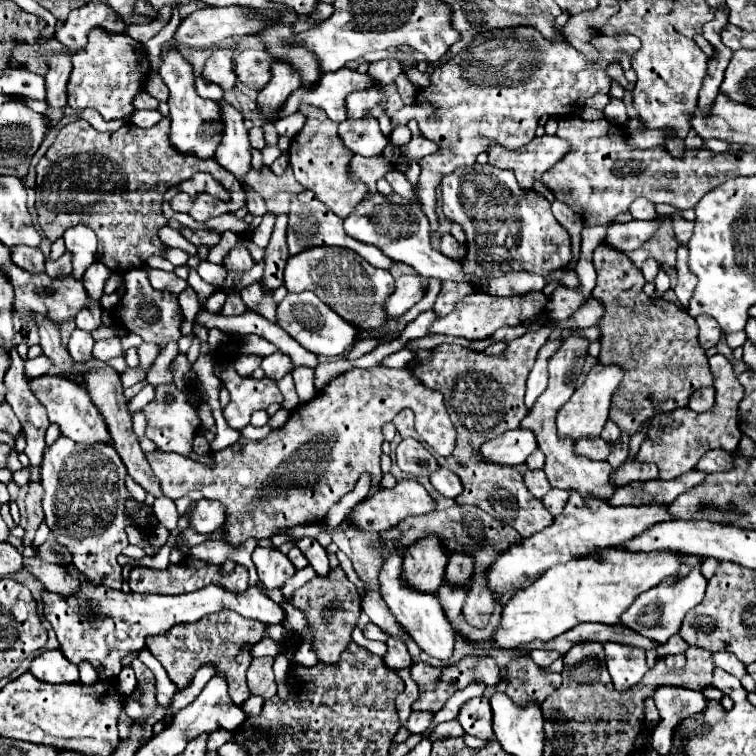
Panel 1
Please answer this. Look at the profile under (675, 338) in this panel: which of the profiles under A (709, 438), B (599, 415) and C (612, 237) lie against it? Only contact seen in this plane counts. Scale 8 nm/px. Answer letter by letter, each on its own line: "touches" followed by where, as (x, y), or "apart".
A: touches (669, 411)
B: touches (620, 382)
C: touches (616, 249)

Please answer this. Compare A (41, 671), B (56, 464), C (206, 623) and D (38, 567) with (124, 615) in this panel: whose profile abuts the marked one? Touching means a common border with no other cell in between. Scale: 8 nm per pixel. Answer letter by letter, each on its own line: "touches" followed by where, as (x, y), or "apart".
A: touches (67, 657)
B: touches (92, 580)
C: touches (175, 625)
D: touches (69, 576)

